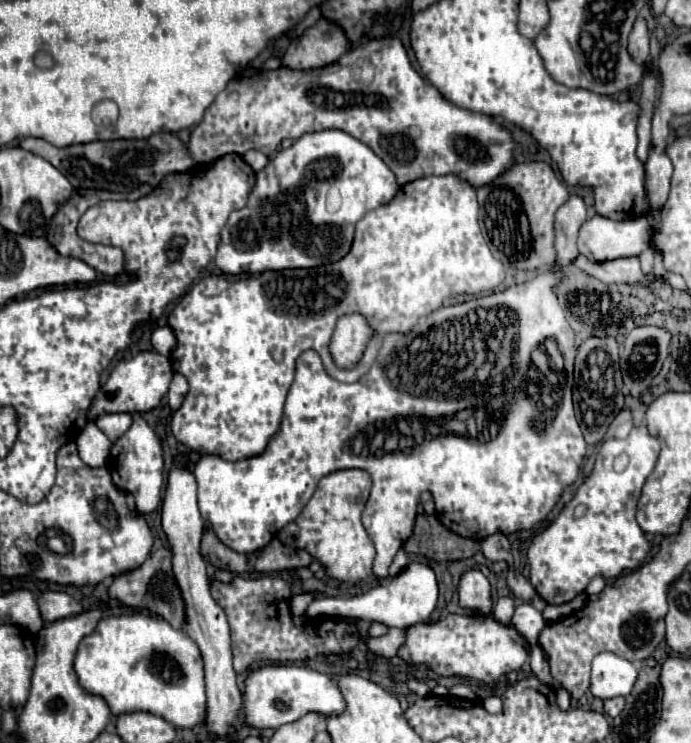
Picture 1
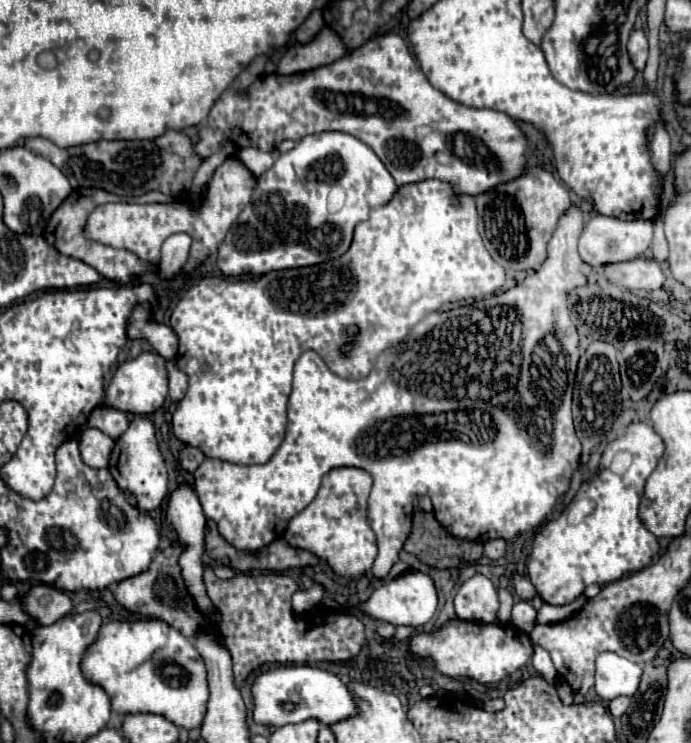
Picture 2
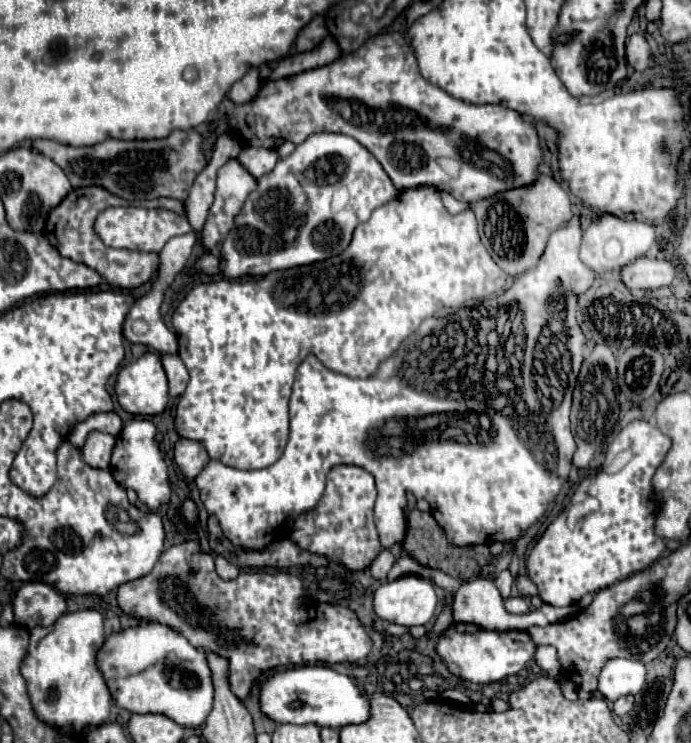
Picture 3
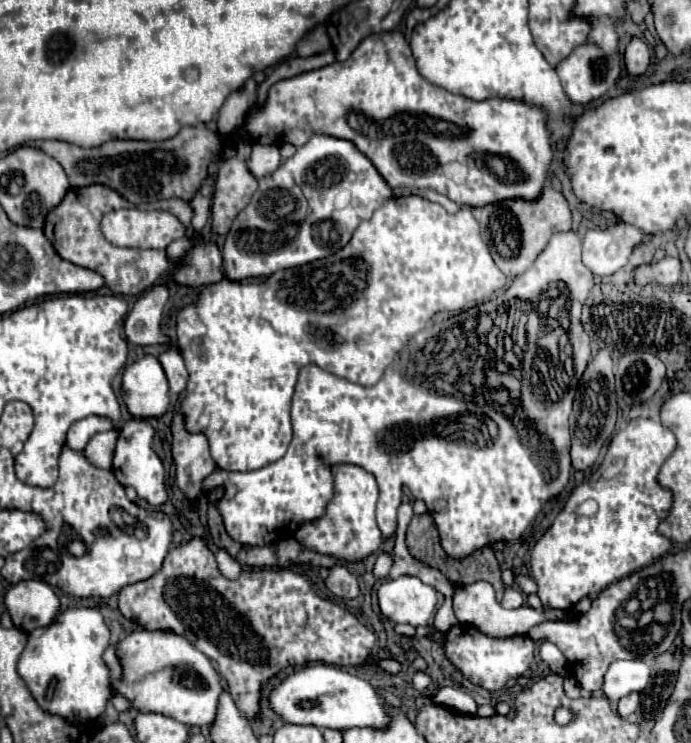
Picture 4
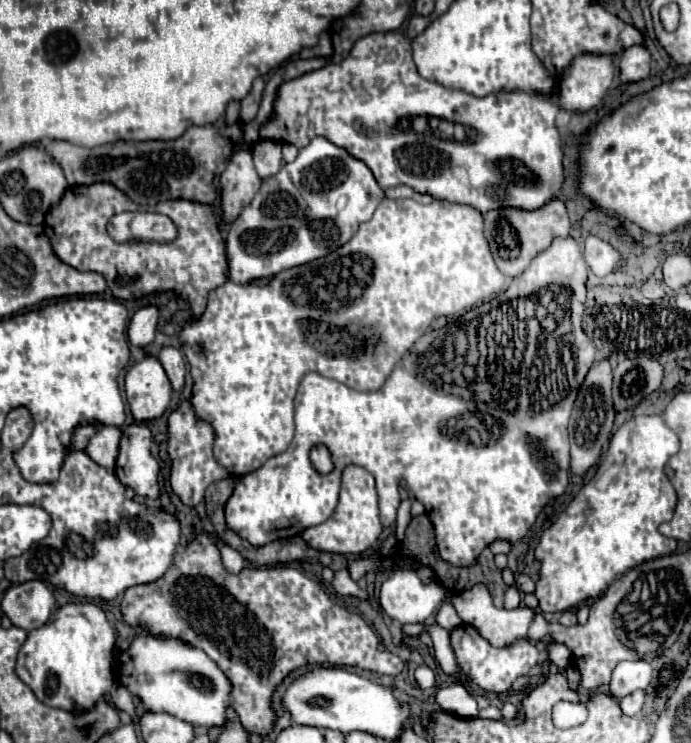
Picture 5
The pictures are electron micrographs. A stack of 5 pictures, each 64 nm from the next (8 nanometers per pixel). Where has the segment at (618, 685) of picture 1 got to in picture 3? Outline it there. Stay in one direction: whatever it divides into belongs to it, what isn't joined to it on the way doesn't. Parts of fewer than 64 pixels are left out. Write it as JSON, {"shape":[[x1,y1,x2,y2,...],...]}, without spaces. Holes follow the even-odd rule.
{"shape":[[610,658,600,670,598,676,598,692,614,702,626,694,638,694,644,686,646,666,638,660,628,658]]}

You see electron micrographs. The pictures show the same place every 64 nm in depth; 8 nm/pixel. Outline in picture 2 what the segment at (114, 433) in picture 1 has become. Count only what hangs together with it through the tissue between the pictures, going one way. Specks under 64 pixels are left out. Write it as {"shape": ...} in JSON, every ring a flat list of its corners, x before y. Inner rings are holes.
{"shape":[[96,408,90,414,90,418,88,418,86,428,88,426,102,430,104,434,108,434,110,438,116,440,128,428,128,418,120,410,102,410,102,408]]}

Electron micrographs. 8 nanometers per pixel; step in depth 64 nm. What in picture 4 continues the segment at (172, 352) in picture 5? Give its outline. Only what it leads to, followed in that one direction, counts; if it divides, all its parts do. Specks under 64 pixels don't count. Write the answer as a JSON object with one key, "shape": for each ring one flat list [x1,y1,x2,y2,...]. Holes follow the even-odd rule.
{"shape":[[170,348,166,352,160,354,160,364,168,376,168,382,170,382,170,392,174,394,180,394,184,388,186,388,186,382,188,382,188,370,184,366,184,360,180,356,178,350]]}

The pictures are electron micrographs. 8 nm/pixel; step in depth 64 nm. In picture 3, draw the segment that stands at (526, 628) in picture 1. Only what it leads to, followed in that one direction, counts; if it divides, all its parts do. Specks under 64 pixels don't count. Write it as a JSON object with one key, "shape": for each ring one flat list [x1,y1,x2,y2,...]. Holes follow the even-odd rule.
{"shape":[[516,596,516,598,508,598,504,602,506,610,512,612,512,614,528,614,530,612,530,604,522,598,522,596]]}

